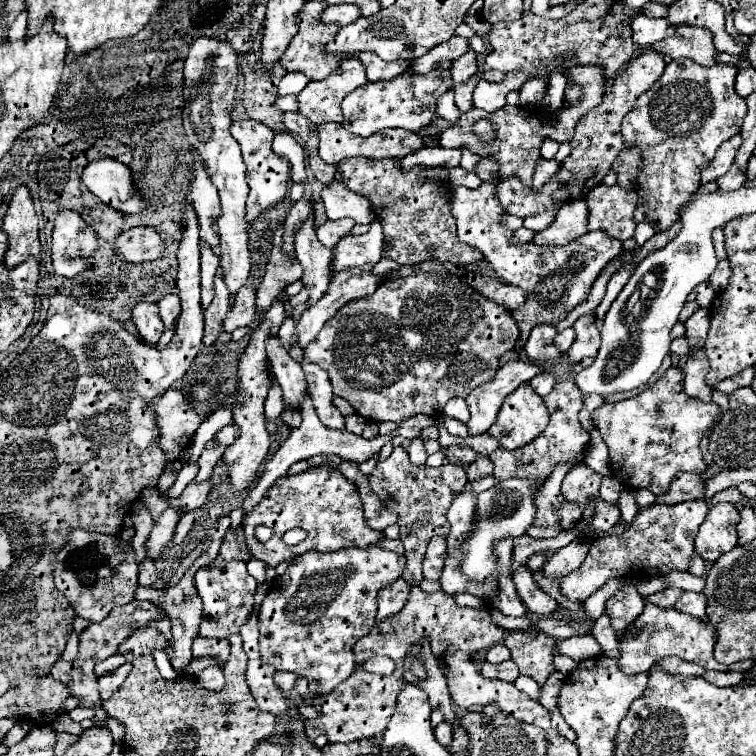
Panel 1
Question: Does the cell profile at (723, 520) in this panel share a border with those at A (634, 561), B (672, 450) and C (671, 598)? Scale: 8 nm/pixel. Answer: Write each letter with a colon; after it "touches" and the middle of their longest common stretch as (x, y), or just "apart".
A: touches (698, 528)
B: apart
C: apart

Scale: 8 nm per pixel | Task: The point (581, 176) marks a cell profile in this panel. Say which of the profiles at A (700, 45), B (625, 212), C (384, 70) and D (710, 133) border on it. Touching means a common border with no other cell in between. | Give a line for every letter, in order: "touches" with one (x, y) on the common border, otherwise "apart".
A: touches (658, 51)
B: touches (593, 189)
C: apart
D: touches (635, 104)

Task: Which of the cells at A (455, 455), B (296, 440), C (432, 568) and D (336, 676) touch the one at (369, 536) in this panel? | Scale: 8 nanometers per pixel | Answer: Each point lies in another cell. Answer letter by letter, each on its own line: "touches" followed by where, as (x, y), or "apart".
A: apart
B: touches (265, 493)
C: apart
D: touches (335, 550)

